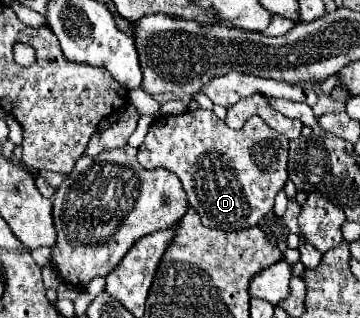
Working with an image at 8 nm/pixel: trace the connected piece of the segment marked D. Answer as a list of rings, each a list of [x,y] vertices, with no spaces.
[[[194,110],[184,112],[178,116],[160,116],[150,126],[144,142],[138,148],[138,162],[146,170],[166,168],[174,172],[186,190],[190,204],[200,214],[200,220],[208,228],[222,228],[222,230],[242,230],[256,226],[268,212],[274,208],[274,198],[288,180],[286,172],[288,160],[288,138],[280,136],[272,130],[260,116],[252,116],[240,130],[230,130],[226,122],[216,118],[212,110]]]

